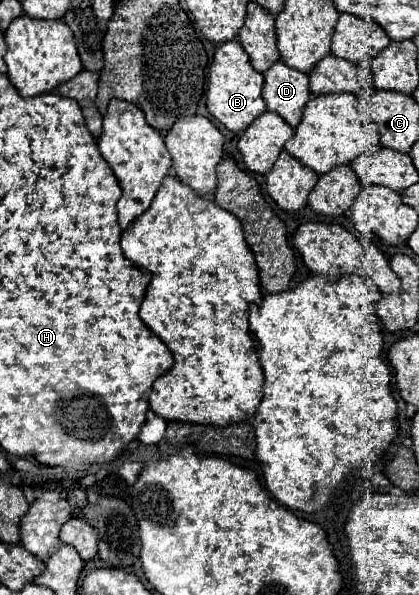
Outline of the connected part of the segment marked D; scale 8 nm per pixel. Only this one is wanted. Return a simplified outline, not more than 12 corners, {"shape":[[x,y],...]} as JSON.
{"shape":[[278,60],[264,72],[268,110],[294,128],[310,100],[308,76]]}

